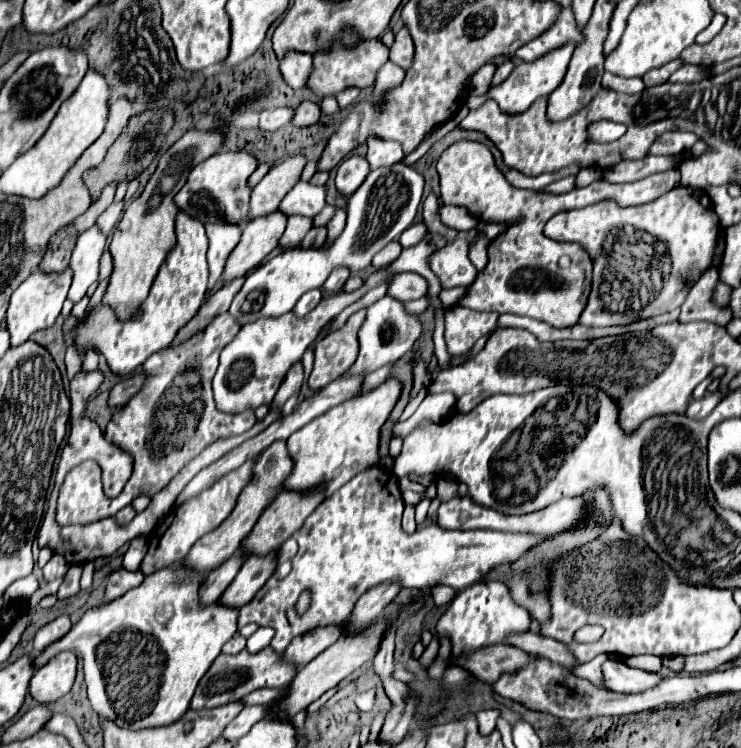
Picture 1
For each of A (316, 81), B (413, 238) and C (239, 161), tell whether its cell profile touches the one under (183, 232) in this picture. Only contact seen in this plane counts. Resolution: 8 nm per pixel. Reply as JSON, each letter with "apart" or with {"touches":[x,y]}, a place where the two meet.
{"A":"apart","B":"apart","C":{"touches":[191,217]}}

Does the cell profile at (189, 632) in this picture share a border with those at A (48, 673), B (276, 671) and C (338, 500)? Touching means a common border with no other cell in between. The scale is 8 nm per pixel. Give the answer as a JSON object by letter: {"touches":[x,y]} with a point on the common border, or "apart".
{"A":{"touches":[55,654]},"B":{"touches":[200,679]},"C":{"touches":[237,619]}}

